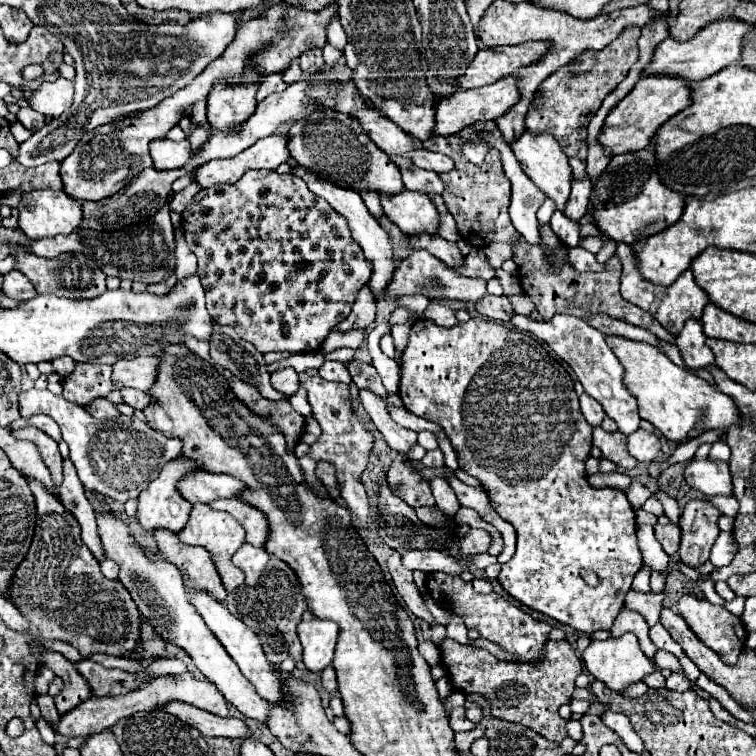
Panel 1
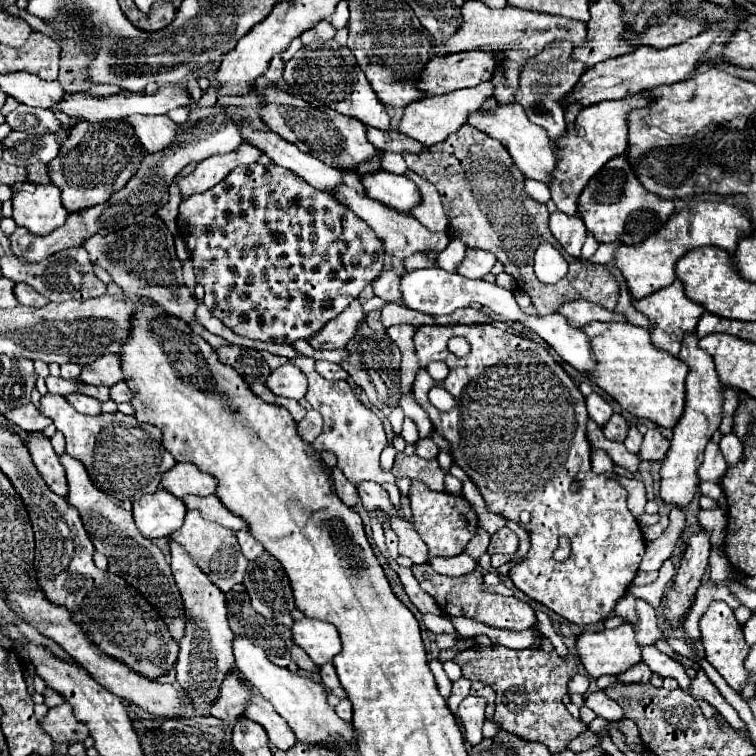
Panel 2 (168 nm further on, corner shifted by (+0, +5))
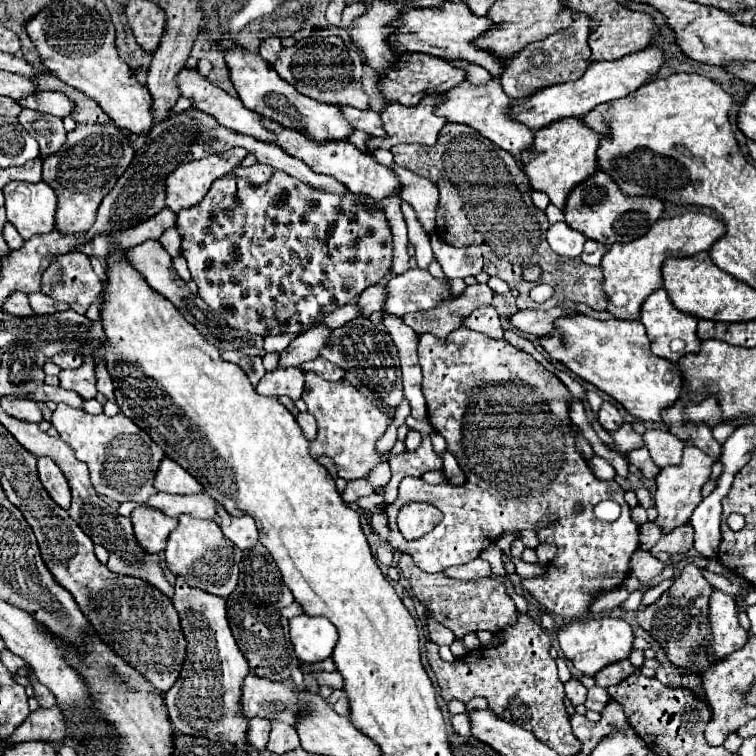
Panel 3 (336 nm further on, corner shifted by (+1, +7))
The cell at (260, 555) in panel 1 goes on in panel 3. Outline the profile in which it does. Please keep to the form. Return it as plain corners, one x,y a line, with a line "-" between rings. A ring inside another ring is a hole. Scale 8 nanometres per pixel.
218,505
218,517
214,517
214,521
220,525
224,535
240,549
250,549
258,543
258,529
252,517
232,517
224,511
224,507

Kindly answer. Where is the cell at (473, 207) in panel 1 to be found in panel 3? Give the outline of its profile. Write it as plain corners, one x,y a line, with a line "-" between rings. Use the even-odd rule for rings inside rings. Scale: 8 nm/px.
446,123
442,133
438,135
438,141
434,147
424,147
424,145
396,145
390,149
394,155
394,161
426,179
430,179
438,191
440,191
440,203
438,203
438,213
436,213
436,225
438,225
438,235
454,247
464,247
464,245
480,245
484,249
484,271
488,275
496,275
504,279
512,289
518,289
520,295
516,297
516,305
520,309
534,309
534,301
528,297
528,291
536,283
548,283
556,291
556,303
560,305
562,301
578,301
584,303
596,311
606,309
608,297
602,289
604,285
604,273
600,267
590,267
582,263
580,259
564,259
556,255
548,241
546,241
546,229
548,229
548,219
546,213
538,207
534,207
530,199
530,183
526,181
524,169
518,165
510,153
482,137
478,131
470,129
468,125
458,125
458,123
-
526,265
538,265
542,269
542,275
538,281
524,281
522,271

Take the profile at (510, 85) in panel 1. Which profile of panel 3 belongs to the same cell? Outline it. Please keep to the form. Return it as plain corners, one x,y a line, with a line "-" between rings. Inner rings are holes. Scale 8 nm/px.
426,95
416,107
392,103
382,113
382,125
388,133
386,139
372,137
368,141
370,151
390,149
398,143
434,145
440,129
446,125
444,117
438,117
434,109
444,101
442,95

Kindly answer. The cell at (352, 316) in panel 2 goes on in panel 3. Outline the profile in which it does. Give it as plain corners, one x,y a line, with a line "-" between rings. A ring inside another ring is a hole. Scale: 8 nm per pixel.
316,325
304,333
300,333
286,351
280,353
280,365
278,367
298,367
304,361
316,359
320,349
330,341
332,329
328,325

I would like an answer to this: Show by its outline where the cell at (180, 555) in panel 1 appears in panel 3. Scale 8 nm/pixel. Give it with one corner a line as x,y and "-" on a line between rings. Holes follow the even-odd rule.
176,577
176,593
172,599
186,637
186,661
178,681
166,691
164,703
178,735
202,735
212,741
228,741
238,747
246,745
248,719
240,711
240,685
250,665
238,649
226,619
226,603
222,597
186,585
184,577

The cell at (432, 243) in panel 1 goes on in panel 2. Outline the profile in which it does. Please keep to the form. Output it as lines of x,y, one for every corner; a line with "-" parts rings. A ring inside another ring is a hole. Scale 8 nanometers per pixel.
345,183
339,185
335,191
331,191
331,195
343,203
345,207
349,207
357,217
361,217
365,223
369,223
369,227
379,235
379,239
383,239
383,245
385,245
385,251
393,257
399,257
399,259
405,259
409,255
421,251
421,253
427,253
427,251
437,251
441,253
447,245
449,245
449,239
445,233
431,233
427,231
427,227
423,227
413,215
409,213
399,213
397,209
391,209
391,207
385,207
383,203
379,201
373,201
369,199
365,193
357,193
355,189
347,187

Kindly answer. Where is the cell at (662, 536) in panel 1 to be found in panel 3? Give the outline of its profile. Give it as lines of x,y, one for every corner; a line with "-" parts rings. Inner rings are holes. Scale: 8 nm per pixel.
654,521
644,523
644,525
640,527
640,549
648,551
648,549
654,545
654,541
660,539
660,535
662,535
662,531
660,531
658,523
654,523

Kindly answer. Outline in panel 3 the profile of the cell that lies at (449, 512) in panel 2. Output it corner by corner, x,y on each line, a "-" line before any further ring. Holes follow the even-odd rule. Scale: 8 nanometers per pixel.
466,327
456,329
442,341
432,333
422,333
418,343
420,367
424,373
422,393
428,405
428,421
434,431
438,431
448,445
448,451
456,457
458,465
466,475
466,483
456,486
450,483
431,485
421,477
407,476
400,483
398,499
386,507
390,525
390,545
408,553
414,563
426,573
438,573
452,565
462,565
480,555
494,539
504,531
534,529
542,543
554,543
558,547
554,559
546,566
546,572
534,577
532,583
522,583
522,587
550,613
562,615
566,619
582,619
590,613
592,601
602,593
622,585
630,575
630,559
640,547
638,525
630,517
630,507
624,501
624,489
616,481
600,481
582,453
576,449
576,439
570,421
570,397
568,387
544,369
532,355
516,349
506,339
492,339
484,333
470,331
-
612,499
622,507
616,521
598,521
592,515
596,503
-
410,501
424,501
438,507
444,519
426,535
414,541
406,541
396,525
398,511
-
576,505
582,505
578,511
-
544,515
556,515
556,521
548,527
540,527

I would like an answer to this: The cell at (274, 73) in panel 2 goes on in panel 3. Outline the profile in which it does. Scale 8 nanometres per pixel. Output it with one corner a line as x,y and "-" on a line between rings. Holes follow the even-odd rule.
268,39
260,43
260,57
264,61
268,61
270,65
274,65
274,61
278,59
278,53
282,51
282,43
280,39

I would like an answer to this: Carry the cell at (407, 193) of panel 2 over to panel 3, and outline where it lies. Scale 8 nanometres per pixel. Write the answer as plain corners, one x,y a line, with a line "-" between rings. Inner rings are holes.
262,119
264,125
268,129
272,129
276,133
276,141
278,145
292,157
296,159
302,159
308,167
312,167
316,173
326,173
326,175
332,175
336,177
338,181
342,181
352,193
356,195
366,195
370,199
374,199
376,203
390,197
390,195
398,195
400,193
400,181
396,177
396,173
386,167
386,165
380,165
370,153
362,153
358,151
352,143
348,141
326,141
326,143
314,143
310,141
310,137
306,137
304,133
300,131
294,131
294,129
286,129
282,127
280,123
274,123
274,121
268,121
268,119

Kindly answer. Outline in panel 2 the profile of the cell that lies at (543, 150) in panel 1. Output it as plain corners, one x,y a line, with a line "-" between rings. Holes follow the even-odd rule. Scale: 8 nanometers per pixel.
509,103
509,105
497,105
491,111
473,111
467,117
467,123
477,127
479,131
487,133
489,137
497,139
513,157
515,165
521,169
521,173
527,179
535,179
535,181
543,181
543,183
551,183
551,171
555,169
557,157
553,151
553,143
551,139
543,133
543,127
531,123
523,111
523,107
519,103

